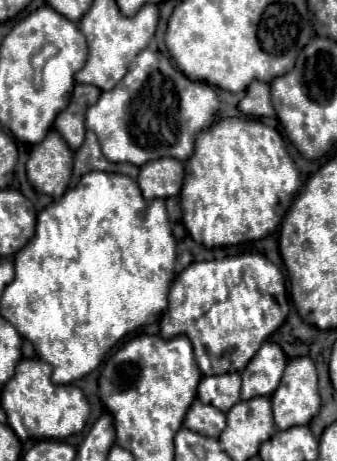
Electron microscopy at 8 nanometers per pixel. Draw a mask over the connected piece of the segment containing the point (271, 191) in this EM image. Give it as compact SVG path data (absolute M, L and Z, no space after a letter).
M221 118L195 138L195 152L185 162L185 182L181 190L183 224L191 238L205 248L235 246L271 234L283 220L291 200L301 186L299 172L285 150L285 142L275 128L251 118Z

